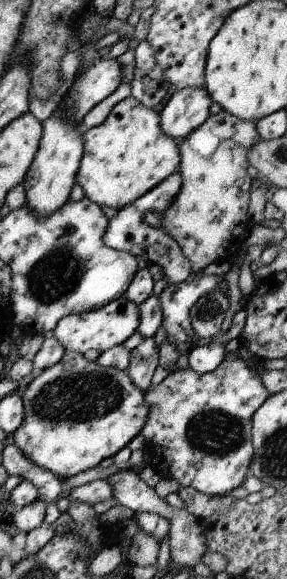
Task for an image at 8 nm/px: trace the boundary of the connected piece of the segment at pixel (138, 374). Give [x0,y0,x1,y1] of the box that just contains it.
[127,337,159,392]

